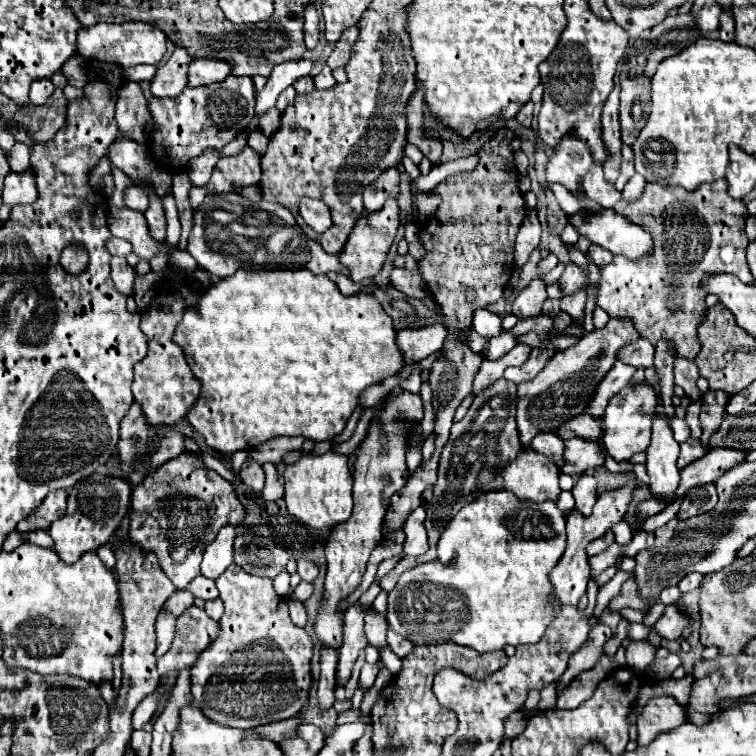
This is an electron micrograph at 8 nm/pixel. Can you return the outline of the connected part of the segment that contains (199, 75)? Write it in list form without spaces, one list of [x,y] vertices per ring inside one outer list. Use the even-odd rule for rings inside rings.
[[[195,58],[189,66],[189,86],[205,86],[219,80],[225,80],[231,74],[231,68],[223,60],[213,58]]]

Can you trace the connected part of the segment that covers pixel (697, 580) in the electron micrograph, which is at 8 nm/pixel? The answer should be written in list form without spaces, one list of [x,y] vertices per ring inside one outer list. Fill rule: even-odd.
[[[693,572],[693,574],[687,574],[681,582],[679,582],[679,590],[685,594],[685,592],[691,592],[691,590],[695,590],[695,588],[699,588],[701,586],[701,574],[697,574],[697,572]]]

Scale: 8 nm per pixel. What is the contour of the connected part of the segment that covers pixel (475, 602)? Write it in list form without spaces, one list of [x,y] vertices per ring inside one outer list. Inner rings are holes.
[[[507,490],[481,494],[461,508],[453,522],[447,524],[437,544],[437,558],[427,564],[417,564],[413,570],[401,574],[397,586],[389,592],[387,622],[397,634],[413,644],[455,642],[479,652],[491,652],[503,650],[507,644],[519,646],[539,642],[545,628],[559,614],[559,604],[553,600],[549,572],[555,568],[557,560],[561,560],[563,552],[565,514],[555,502],[521,504]]]

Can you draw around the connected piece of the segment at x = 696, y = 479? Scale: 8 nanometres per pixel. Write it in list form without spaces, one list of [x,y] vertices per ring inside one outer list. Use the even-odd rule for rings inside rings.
[[[711,448],[703,458],[695,460],[687,468],[681,470],[681,484],[675,496],[683,496],[689,488],[697,484],[709,484],[719,480],[729,468],[745,462],[747,452],[735,448]]]

